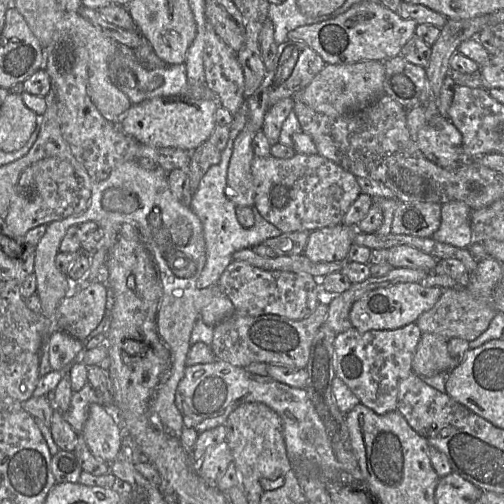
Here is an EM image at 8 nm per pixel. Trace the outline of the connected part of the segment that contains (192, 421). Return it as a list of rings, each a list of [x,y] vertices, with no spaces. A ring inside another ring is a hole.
[[[216,360],[186,366],[175,393],[175,404],[183,417],[184,427],[194,428],[198,433],[224,425],[233,410],[248,402],[263,403],[280,416],[287,456],[297,479],[300,479],[300,472],[329,481],[344,478],[326,428],[305,388],[295,388],[269,376],[252,374],[243,367]]]

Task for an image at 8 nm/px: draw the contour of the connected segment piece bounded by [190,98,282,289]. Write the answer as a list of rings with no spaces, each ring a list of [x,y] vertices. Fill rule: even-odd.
[[[245,98],[234,121],[229,126],[229,138],[226,147],[221,152],[221,159],[218,164],[211,166],[200,181],[198,188],[193,192],[191,209],[200,219],[203,226],[204,239],[206,244],[206,263],[197,280],[196,287],[205,289],[217,285],[219,279],[233,261],[233,254],[236,251],[253,248],[262,244],[265,240],[278,237],[282,231],[265,220],[255,207],[252,207],[255,216],[255,223],[250,228],[244,228],[237,220],[236,205],[226,196],[227,170],[233,151],[234,141],[244,128],[248,115],[247,99]]]

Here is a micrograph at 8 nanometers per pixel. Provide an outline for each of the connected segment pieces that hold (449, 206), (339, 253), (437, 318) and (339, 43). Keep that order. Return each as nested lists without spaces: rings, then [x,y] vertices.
[[[461,201],[442,204],[441,225],[432,238],[457,248],[469,248],[474,242],[471,208]]]
[[[343,223],[310,232],[303,255],[313,263],[332,263],[348,259],[357,229]]]
[[[444,289],[432,309],[424,312],[415,322],[423,333],[439,335],[446,340],[462,338],[468,342],[478,338],[489,327],[498,311],[485,297],[466,289]]]
[[[364,1],[350,7],[346,12],[333,18],[298,27],[288,33],[288,40],[302,41],[317,52],[326,64],[353,64],[361,61],[386,61],[400,56],[404,45],[414,36],[418,23],[403,19],[379,2]]]

